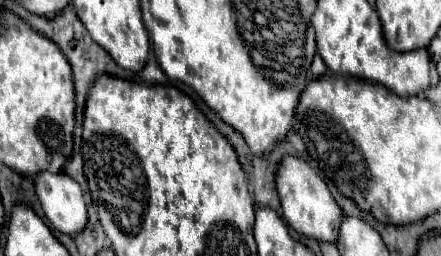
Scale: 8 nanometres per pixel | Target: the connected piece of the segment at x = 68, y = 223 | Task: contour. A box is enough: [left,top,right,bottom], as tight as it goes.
[36,172,88,236]

